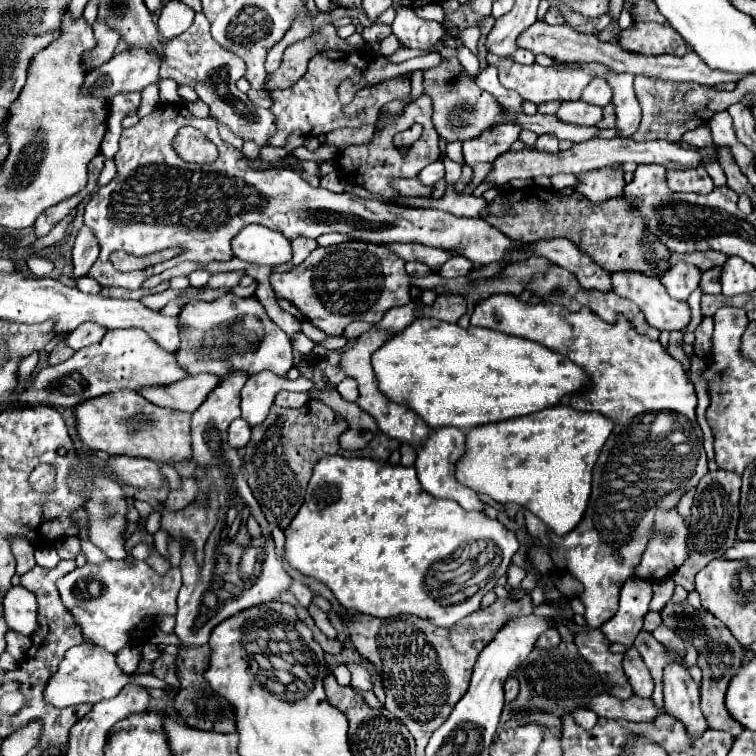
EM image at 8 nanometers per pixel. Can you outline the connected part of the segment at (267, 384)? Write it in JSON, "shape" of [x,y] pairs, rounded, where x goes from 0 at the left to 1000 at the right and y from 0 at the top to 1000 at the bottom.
{"shape":[[[344,491],[339,496],[331,496],[325,509],[320,512],[320,554],[328,557],[333,565],[347,560],[349,552],[354,552],[354,544],[362,533],[362,525],[370,515],[384,517],[410,517],[413,507],[407,501],[392,501],[381,504],[376,499],[368,499],[354,491]]]}

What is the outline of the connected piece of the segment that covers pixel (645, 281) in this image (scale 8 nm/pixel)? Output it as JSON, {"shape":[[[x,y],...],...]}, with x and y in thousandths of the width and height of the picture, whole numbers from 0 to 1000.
{"shape":[[[820,358],[810,361],[810,385],[839,398],[847,411],[852,414],[857,430],[873,435],[873,438],[889,438],[889,435],[905,435],[913,427],[913,406],[907,398],[894,398],[884,390],[881,380],[873,374],[870,366],[857,366],[844,358]]]}

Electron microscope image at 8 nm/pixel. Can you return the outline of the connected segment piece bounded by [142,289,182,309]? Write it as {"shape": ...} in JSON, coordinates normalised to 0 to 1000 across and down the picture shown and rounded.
{"shape":[[[220,382],[217,388],[206,388],[206,390],[193,390],[188,393],[188,401],[198,409],[214,409],[222,398],[228,398],[233,390],[238,390],[241,385],[228,385],[228,382]]]}

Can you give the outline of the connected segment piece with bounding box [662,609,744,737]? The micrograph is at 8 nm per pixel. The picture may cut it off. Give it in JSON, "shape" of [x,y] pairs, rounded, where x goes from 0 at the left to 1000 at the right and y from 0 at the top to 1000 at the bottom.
{"shape":[[[921,806],[918,813],[913,813],[913,811],[907,813],[907,808],[881,813],[876,808],[876,816],[878,816],[876,824],[881,829],[886,829],[899,845],[905,845],[907,851],[913,851],[913,853],[918,853],[923,858],[923,882],[929,885],[929,943],[931,943],[931,948],[937,954],[937,962],[958,964],[958,967],[968,970],[971,975],[976,975],[984,962],[963,943],[963,938],[958,933],[958,922],[960,922],[960,911],[963,911],[963,898],[968,898],[979,885],[984,856],[966,837],[966,832],[958,824],[952,824],[934,806]]]}

